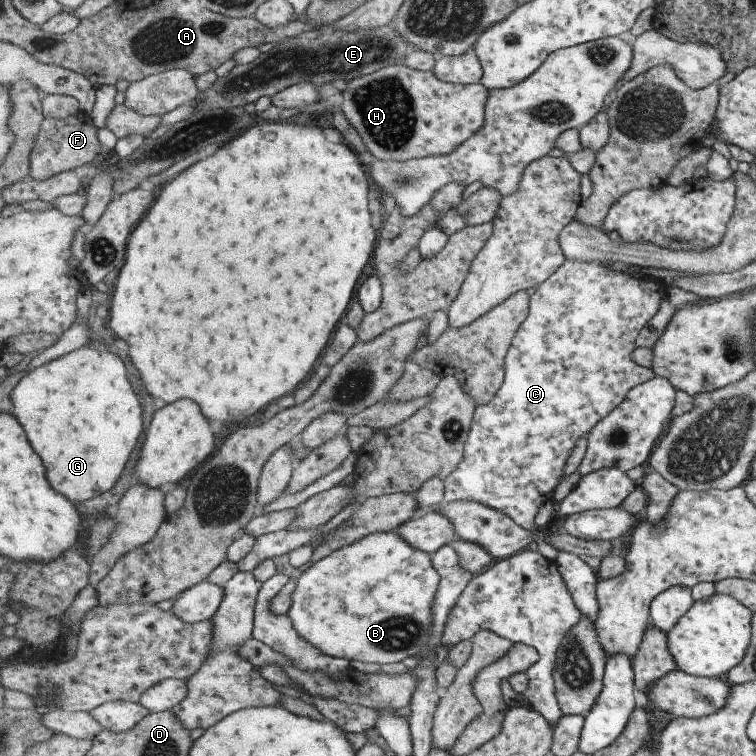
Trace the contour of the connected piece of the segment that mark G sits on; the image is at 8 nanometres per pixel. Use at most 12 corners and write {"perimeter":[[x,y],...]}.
{"perimeter":[[86,344],[13,391],[51,486],[109,492],[143,434],[123,360]]}

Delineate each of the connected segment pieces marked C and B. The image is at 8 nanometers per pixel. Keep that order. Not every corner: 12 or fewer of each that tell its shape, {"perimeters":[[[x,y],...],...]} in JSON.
{"perimeters":[[[566,261],[531,296],[446,501],[533,531],[655,370],[666,288]],[[399,533],[313,562],[287,616],[392,665],[434,633],[441,575]]]}

